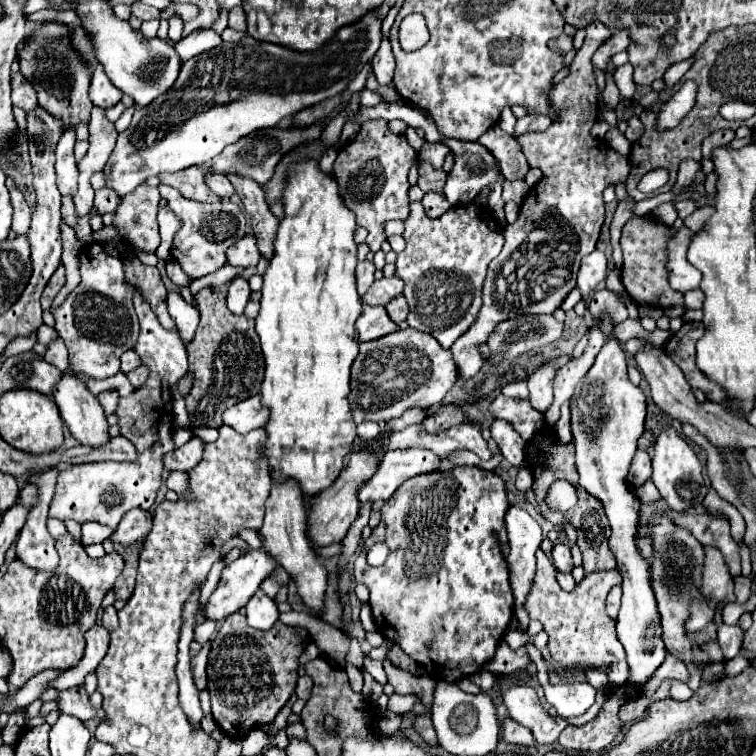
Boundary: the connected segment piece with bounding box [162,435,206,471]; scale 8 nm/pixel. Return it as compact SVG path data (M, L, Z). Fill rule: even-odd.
M194 435L184 447L174 449L170 453L164 455L164 469L166 471L188 471L192 467L196 467L196 463L200 463L202 459L202 451L204 451L204 441Z

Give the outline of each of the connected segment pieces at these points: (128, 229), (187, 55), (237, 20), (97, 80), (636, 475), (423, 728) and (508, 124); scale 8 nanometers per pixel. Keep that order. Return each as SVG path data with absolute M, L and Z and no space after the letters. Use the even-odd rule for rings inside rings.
M140 185L132 195L126 195L116 209L114 227L122 239L140 251L156 251L160 245L160 231L156 221L156 207L160 193L156 187Z
M198 30L180 40L174 48L180 60L184 62L204 51L220 47L222 43L221 36L214 30Z
M232 7L232 9L230 9L228 27L238 29L238 31L246 31L246 13L244 13L242 7Z
M98 63L94 67L92 83L90 83L90 99L92 99L92 103L106 109L106 107L116 105L120 101L120 97L122 97L122 91L116 85L112 85L108 75L104 73L104 67Z
M636 451L632 465L630 465L630 481L634 485L642 485L646 479L650 479L650 475L652 475L650 455L646 451Z
M420 715L416 721L414 721L414 727L416 731L426 739L426 743L430 745L436 745L436 731L432 727L432 721L430 721L430 715Z
M504 109L502 111L502 117L500 117L500 123L498 123L508 135L512 135L514 133L514 125L516 125L516 117L512 115L512 111L510 109Z

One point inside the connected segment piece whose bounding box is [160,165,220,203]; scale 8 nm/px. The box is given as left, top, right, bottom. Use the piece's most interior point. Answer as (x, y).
(191, 180)

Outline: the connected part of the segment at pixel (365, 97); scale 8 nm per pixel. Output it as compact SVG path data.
M364 89L362 91L362 97L360 97L360 103L366 105L366 107L374 107L378 103L384 103L386 99L378 93L378 91L370 91L370 89Z

